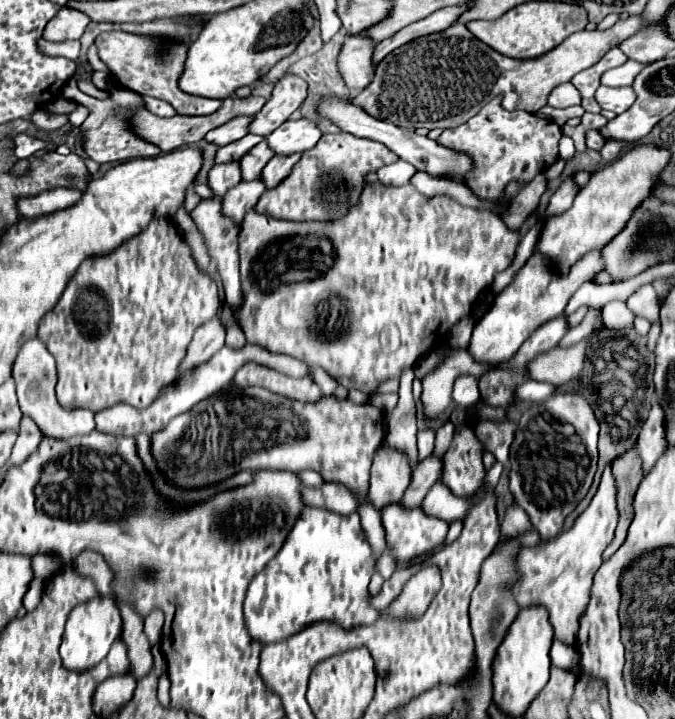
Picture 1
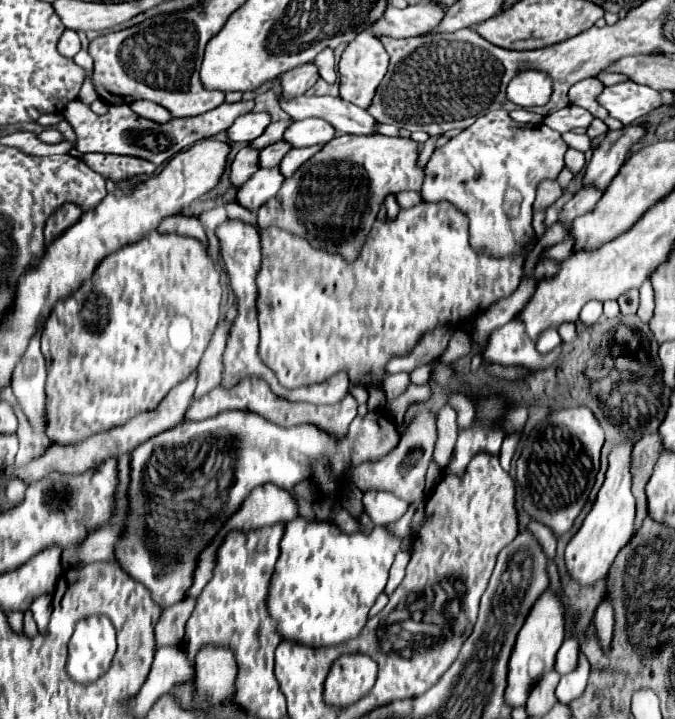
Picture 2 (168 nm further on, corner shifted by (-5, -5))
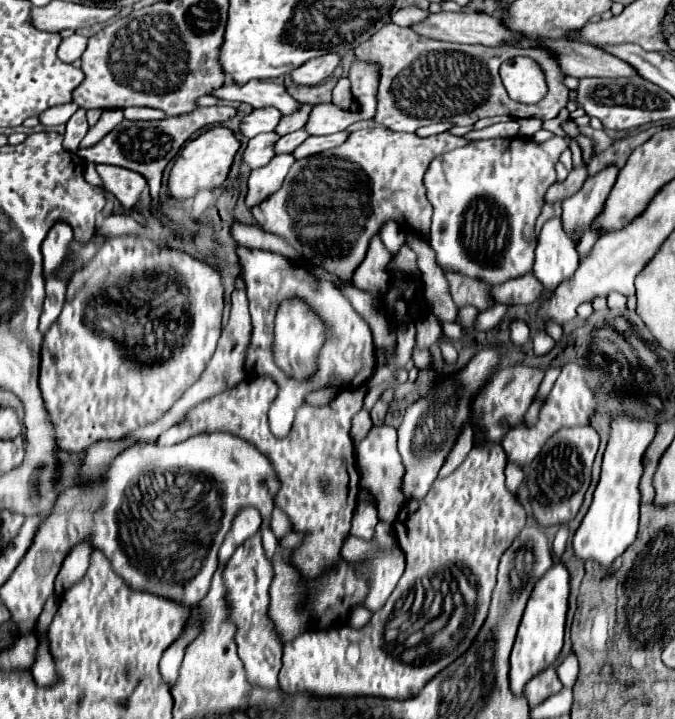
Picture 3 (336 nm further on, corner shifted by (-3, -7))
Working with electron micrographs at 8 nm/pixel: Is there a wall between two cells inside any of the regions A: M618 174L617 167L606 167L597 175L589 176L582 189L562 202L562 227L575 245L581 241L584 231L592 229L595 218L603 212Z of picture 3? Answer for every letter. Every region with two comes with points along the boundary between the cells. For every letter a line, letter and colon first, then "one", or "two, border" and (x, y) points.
A: one

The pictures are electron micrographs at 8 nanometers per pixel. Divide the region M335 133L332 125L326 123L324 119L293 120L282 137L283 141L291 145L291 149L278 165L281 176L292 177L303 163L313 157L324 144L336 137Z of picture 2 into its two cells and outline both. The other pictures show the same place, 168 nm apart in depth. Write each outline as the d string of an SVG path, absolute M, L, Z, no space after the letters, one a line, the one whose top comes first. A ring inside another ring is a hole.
M307 118L292 121L283 134L282 140L291 148L311 147L327 144L335 136L336 131L324 119Z
M316 145L311 147L303 147L302 149L299 148L291 148L281 163L279 163L278 167L281 172L281 176L284 178L292 177L294 172L306 163L309 158L313 157L323 145Z

